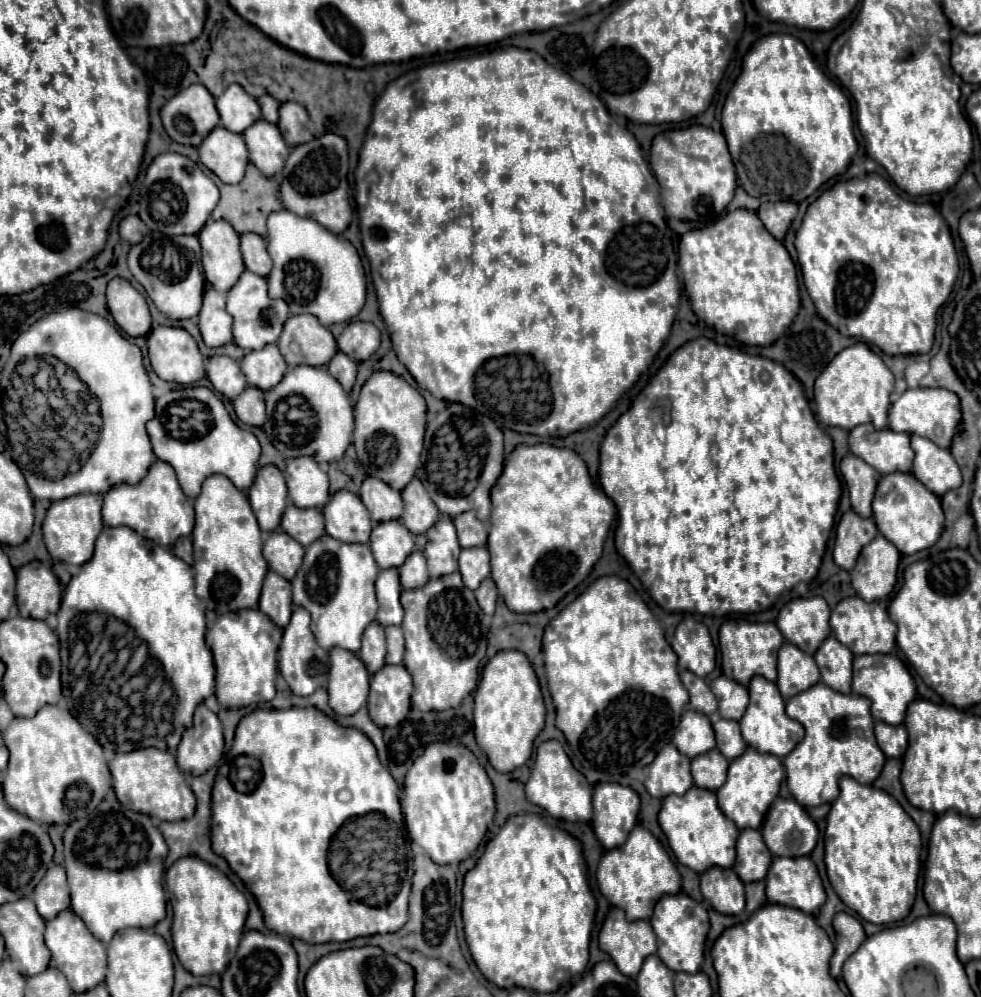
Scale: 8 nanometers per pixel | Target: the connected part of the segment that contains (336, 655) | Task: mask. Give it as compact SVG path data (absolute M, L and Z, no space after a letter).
M349 650L329 652L329 706L339 716L351 716L367 704L369 672Z

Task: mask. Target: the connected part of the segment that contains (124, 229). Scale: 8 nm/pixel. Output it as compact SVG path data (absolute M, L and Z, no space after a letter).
M127 216L119 224L119 236L129 244L139 244L149 234L147 226L141 222L139 216Z

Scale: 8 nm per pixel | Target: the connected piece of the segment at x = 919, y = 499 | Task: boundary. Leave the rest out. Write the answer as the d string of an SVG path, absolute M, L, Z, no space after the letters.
M887 474L879 480L873 500L873 520L879 532L897 546L901 554L915 554L931 548L943 532L943 510L941 500L931 494L913 474Z

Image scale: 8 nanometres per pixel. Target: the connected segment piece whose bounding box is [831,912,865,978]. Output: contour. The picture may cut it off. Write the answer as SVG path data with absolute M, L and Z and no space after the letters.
M845 912L835 914L833 928L837 934L837 942L835 942L835 954L831 958L831 976L839 978L843 962L861 946L861 942L865 940L865 932L861 922Z

